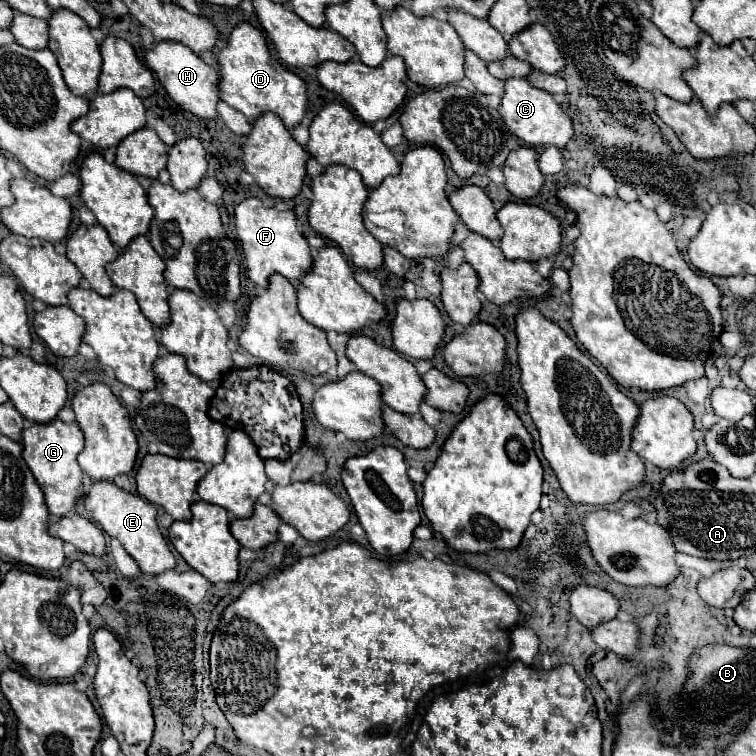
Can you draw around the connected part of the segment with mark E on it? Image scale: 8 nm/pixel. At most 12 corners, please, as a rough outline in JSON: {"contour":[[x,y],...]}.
{"contour":[[93,482],[89,518],[143,572],[175,566],[151,502]]}

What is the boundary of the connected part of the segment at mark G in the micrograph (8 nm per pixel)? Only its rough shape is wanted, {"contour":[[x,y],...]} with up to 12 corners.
{"contour":[[57,418],[21,446],[57,518],[73,512],[83,472],[81,428]]}

